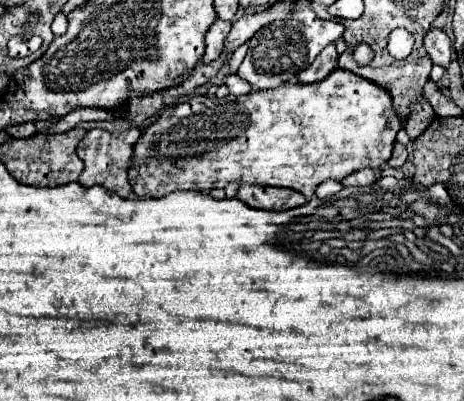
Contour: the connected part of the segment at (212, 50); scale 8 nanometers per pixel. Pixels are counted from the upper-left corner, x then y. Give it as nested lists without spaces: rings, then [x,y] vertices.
[[[218,21],[210,27],[208,35],[206,35],[206,53],[204,53],[204,63],[210,63],[214,59],[218,59],[218,55],[224,49],[224,39],[230,33],[232,23],[230,21]]]

